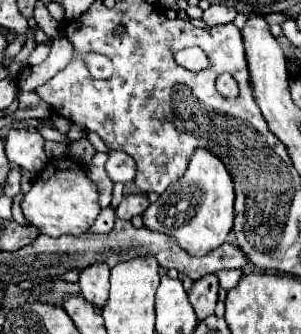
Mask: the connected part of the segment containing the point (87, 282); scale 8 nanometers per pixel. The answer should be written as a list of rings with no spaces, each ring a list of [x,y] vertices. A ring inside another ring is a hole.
[[[99,263],[83,269],[79,275],[79,287],[81,295],[87,301],[103,307],[109,299],[109,267],[105,263]]]

